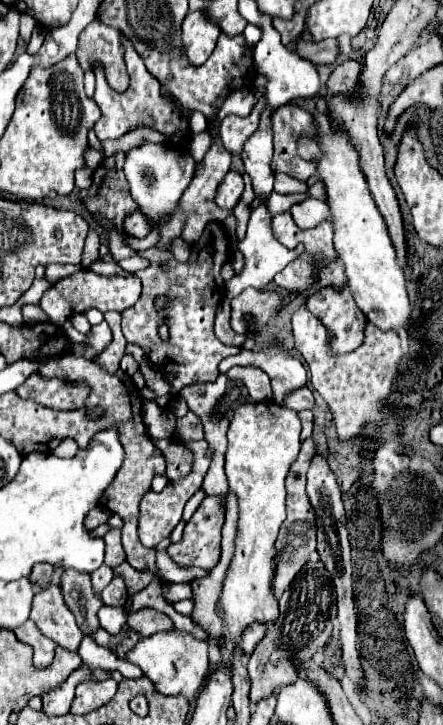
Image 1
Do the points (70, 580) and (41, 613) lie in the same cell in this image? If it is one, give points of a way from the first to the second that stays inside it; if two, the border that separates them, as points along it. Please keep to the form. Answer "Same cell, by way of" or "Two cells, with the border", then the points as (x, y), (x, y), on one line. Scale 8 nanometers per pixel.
Two cells, with the border (58, 581), (63, 588), (65, 603), (67, 603), (67, 607), (75, 615), (77, 625), (84, 633), (84, 636)

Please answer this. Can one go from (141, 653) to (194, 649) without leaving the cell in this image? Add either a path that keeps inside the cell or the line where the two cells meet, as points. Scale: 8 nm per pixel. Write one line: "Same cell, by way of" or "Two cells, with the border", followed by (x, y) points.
Same cell, by way of (167, 647)

